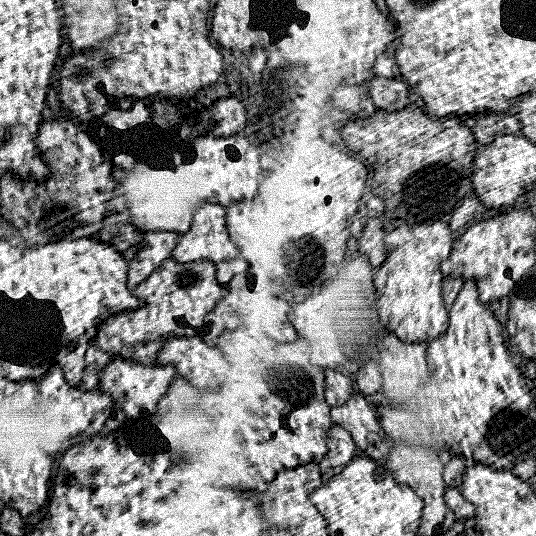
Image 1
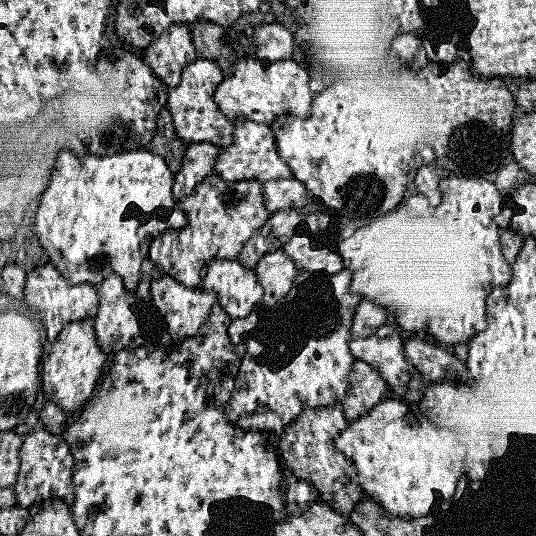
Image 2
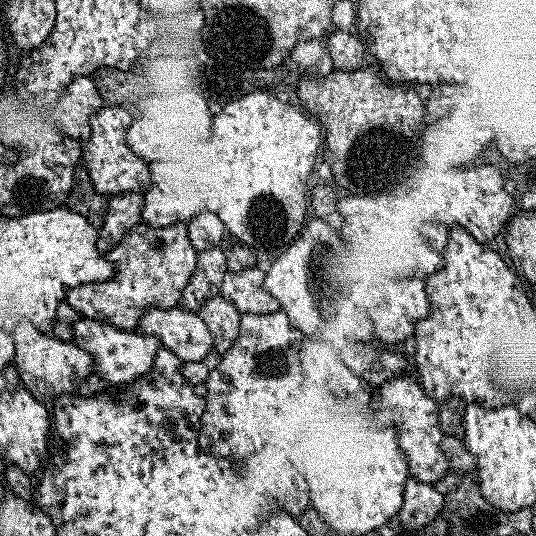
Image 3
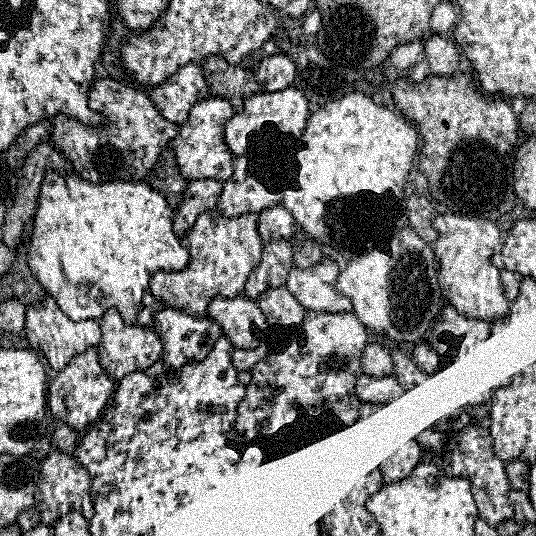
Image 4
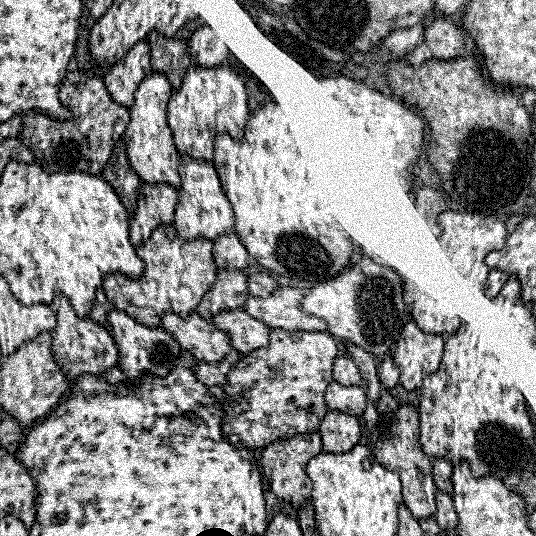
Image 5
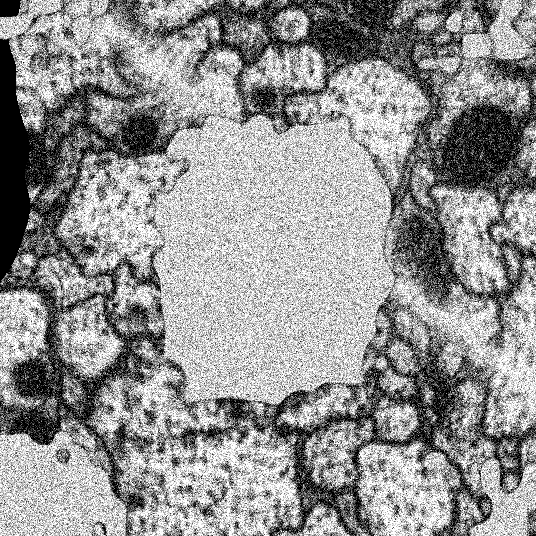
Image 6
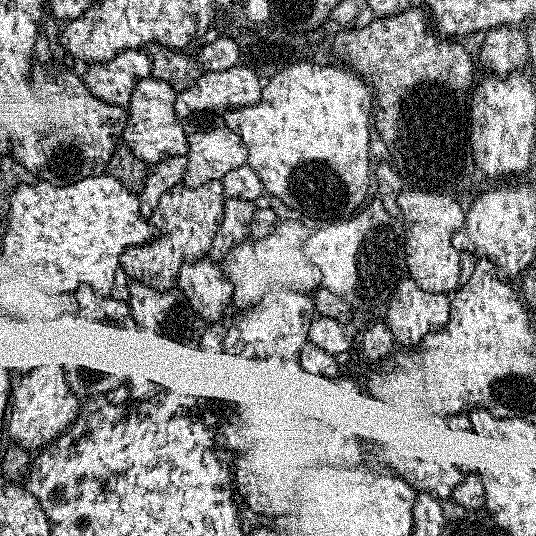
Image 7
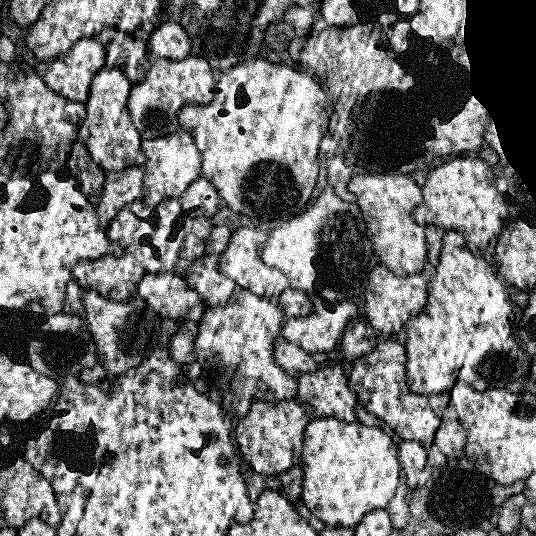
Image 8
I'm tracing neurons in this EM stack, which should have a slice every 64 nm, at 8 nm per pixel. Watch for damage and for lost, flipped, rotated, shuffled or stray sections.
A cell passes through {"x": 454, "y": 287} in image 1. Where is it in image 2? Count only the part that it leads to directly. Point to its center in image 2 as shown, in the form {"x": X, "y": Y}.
{"x": 511, "y": 243}

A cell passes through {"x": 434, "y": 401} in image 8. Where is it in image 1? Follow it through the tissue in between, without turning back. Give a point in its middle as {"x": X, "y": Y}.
{"x": 453, "y": 473}

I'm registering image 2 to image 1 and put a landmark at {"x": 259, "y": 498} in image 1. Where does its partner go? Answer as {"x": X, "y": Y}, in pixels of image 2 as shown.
{"x": 276, "y": 446}

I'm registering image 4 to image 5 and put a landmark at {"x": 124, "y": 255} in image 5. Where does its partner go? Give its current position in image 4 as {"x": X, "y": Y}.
{"x": 169, "y": 247}

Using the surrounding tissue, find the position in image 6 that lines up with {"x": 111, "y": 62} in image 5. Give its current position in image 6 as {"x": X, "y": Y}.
{"x": 163, "y": 35}

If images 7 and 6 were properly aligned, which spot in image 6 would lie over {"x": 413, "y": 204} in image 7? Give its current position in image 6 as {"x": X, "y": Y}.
{"x": 448, "y": 193}

